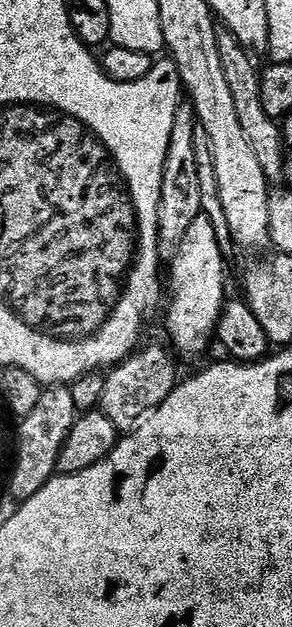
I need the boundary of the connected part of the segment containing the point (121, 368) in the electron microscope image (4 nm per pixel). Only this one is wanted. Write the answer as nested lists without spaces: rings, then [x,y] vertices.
[[[144,344],[107,371],[99,409],[104,411],[117,432],[131,432],[161,406],[177,385],[176,366],[171,356],[160,346]]]

